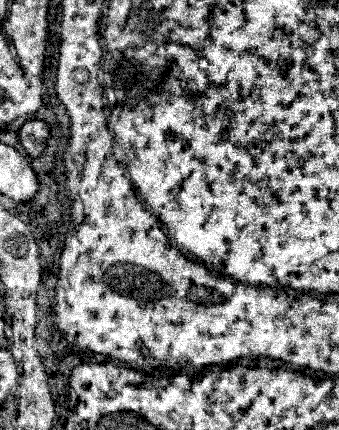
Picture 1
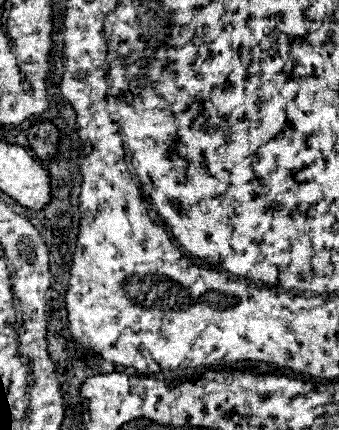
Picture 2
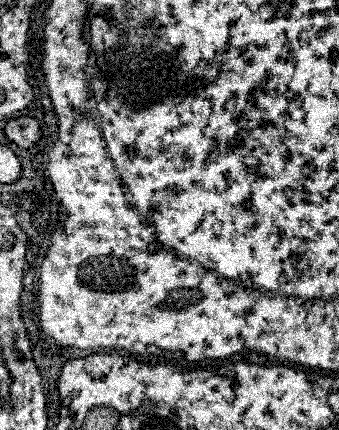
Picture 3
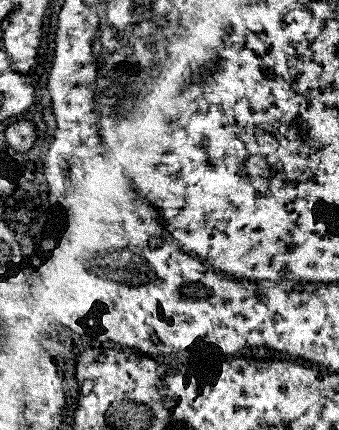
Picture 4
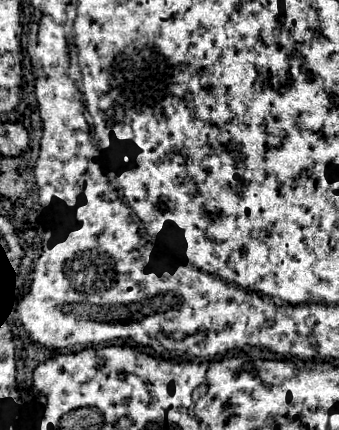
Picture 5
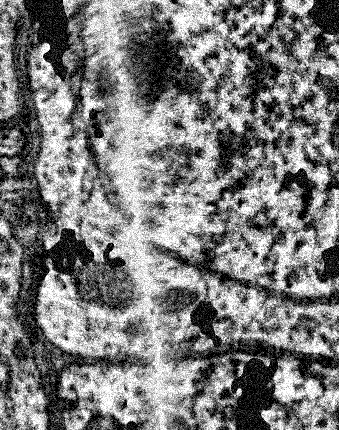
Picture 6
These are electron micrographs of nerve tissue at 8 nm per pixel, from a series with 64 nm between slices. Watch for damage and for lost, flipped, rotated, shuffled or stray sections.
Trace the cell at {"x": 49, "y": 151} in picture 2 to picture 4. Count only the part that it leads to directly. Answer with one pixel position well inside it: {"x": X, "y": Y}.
{"x": 22, "y": 134}

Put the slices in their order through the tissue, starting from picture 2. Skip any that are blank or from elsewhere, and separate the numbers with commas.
2, 1, 4, 3, 6, 5

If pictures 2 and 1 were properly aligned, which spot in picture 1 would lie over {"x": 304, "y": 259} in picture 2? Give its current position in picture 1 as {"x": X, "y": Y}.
{"x": 305, "y": 254}

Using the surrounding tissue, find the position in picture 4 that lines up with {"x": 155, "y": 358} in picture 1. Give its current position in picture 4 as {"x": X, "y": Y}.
{"x": 165, "y": 349}

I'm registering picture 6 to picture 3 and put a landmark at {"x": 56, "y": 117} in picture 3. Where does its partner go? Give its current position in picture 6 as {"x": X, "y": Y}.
{"x": 46, "y": 126}

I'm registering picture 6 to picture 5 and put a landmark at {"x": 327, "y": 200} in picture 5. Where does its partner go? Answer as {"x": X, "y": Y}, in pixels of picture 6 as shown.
{"x": 326, "y": 194}

